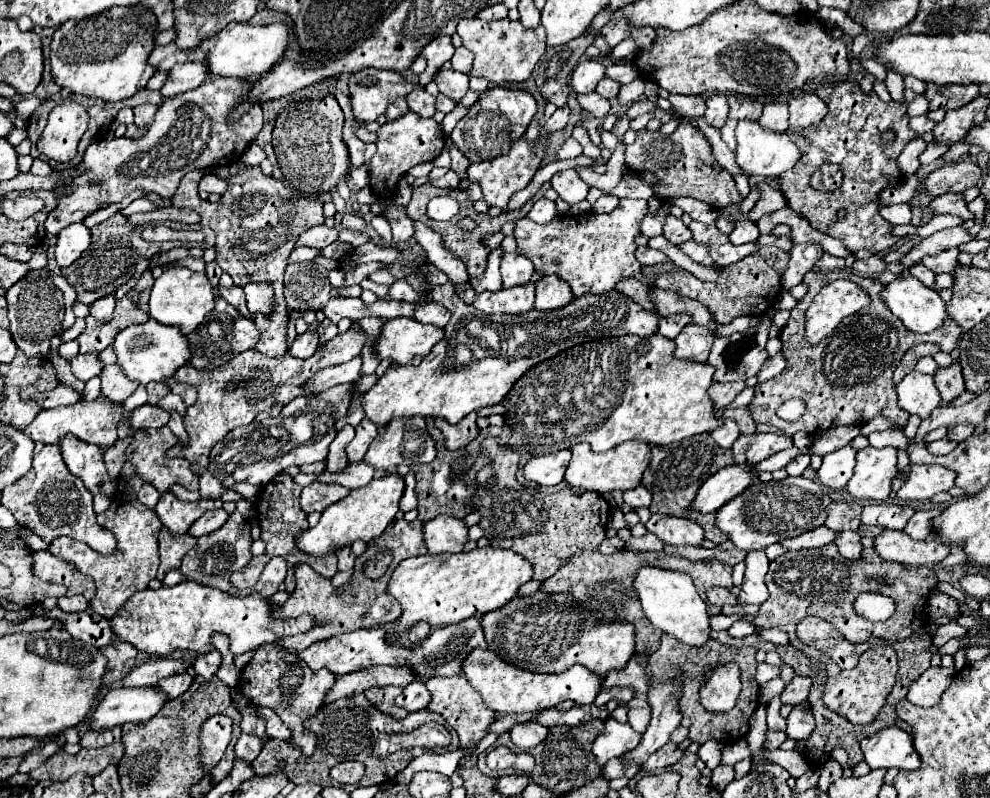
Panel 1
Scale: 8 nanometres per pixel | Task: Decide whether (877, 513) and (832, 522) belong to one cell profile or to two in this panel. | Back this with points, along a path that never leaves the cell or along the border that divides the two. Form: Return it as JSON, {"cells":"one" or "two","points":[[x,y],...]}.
{"cells":"two","points":[[863,505],[861,521],[868,526]]}

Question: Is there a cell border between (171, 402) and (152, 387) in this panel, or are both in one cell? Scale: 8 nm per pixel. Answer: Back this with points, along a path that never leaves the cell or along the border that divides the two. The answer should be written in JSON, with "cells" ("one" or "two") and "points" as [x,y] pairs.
{"cells":"two","points":[[157,405],[158,400],[160,400],[160,398],[164,398],[164,396],[166,396],[166,394],[169,394],[171,391]]}

